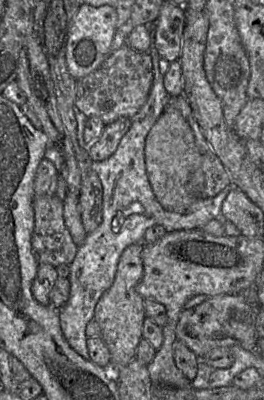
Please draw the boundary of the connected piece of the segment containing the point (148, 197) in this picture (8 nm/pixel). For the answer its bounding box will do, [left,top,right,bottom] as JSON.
[60,63,232,359]

